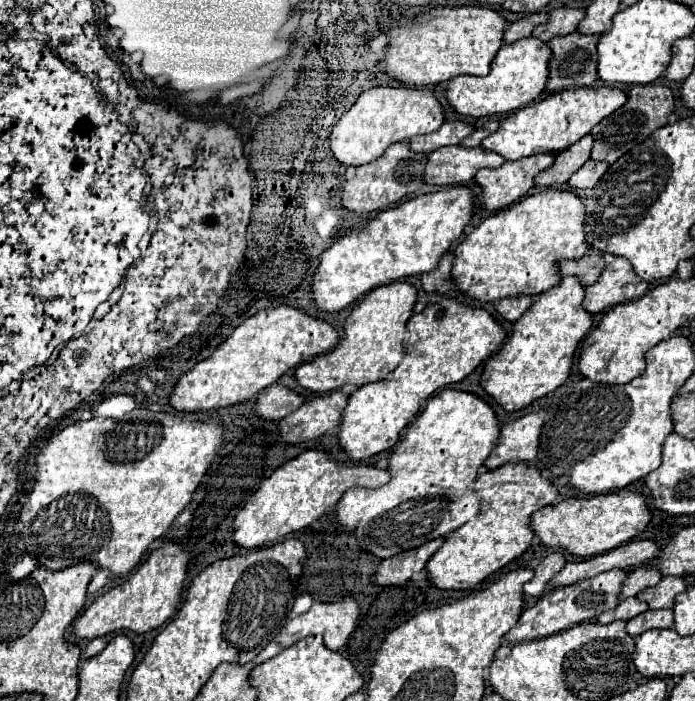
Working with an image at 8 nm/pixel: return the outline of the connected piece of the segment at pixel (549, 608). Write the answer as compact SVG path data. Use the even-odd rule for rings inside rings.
M610 569L596 577L582 579L572 585L554 587L552 591L544 593L540 601L536 601L532 607L524 609L520 615L520 621L504 635L506 643L520 643L520 641L532 641L536 637L548 637L554 633L560 633L562 629L570 629L582 621L596 619L602 611L614 609L620 603L620 591L624 581L628 579L628 571L624 569Z

